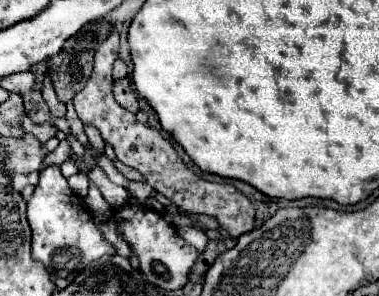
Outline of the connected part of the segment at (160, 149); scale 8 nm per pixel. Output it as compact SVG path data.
M111 30L109 36L105 38L105 42L97 48L95 66L93 66L93 74L91 74L89 82L73 98L79 118L83 122L95 124L99 128L103 140L113 146L117 160L121 160L129 168L139 170L143 174L145 182L155 192L169 198L177 208L181 208L185 212L213 216L221 224L221 228L225 228L229 232L231 238L239 238L241 234L251 232L255 228L255 208L245 194L241 194L231 184L213 184L213 182L201 180L193 170L189 170L181 162L177 150L171 146L171 142L167 142L161 136L159 130L153 130L147 124L137 122L131 112L127 112L113 100L111 68L113 68L113 60L117 60L117 50L119 50L119 34L115 30Z

